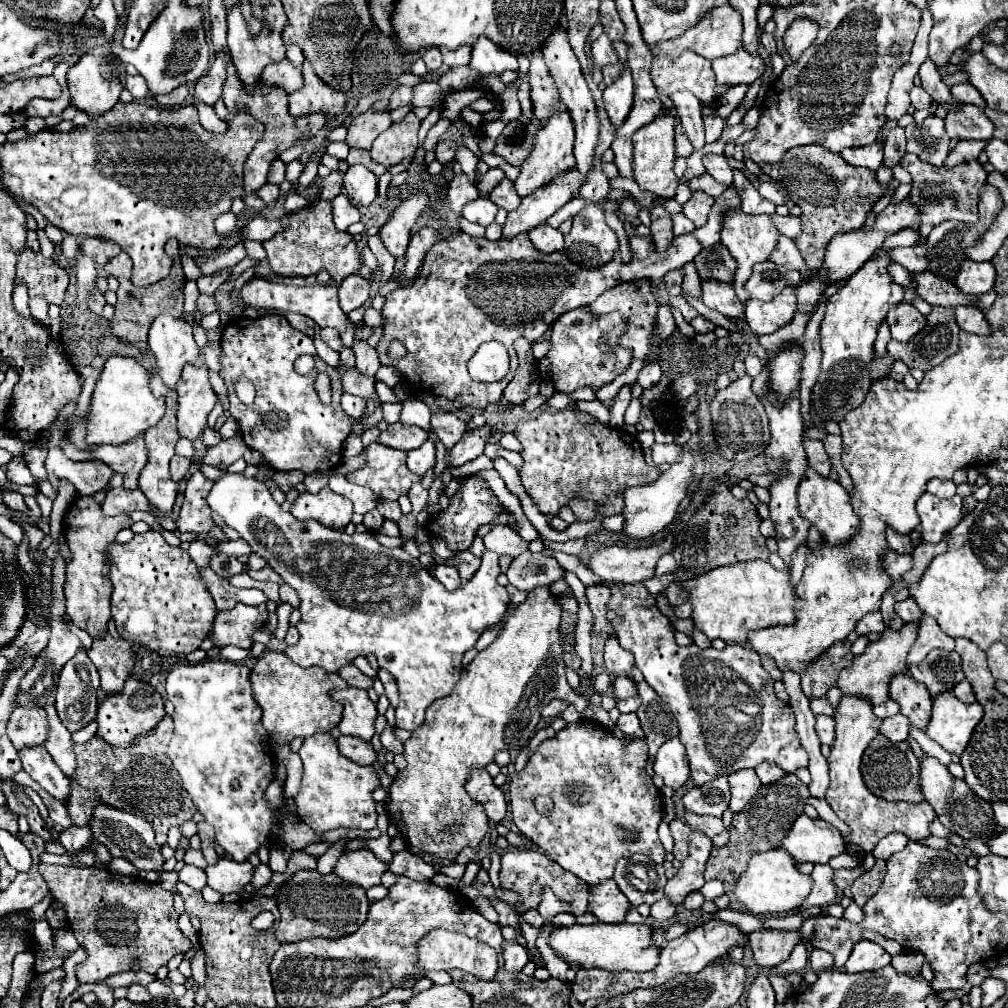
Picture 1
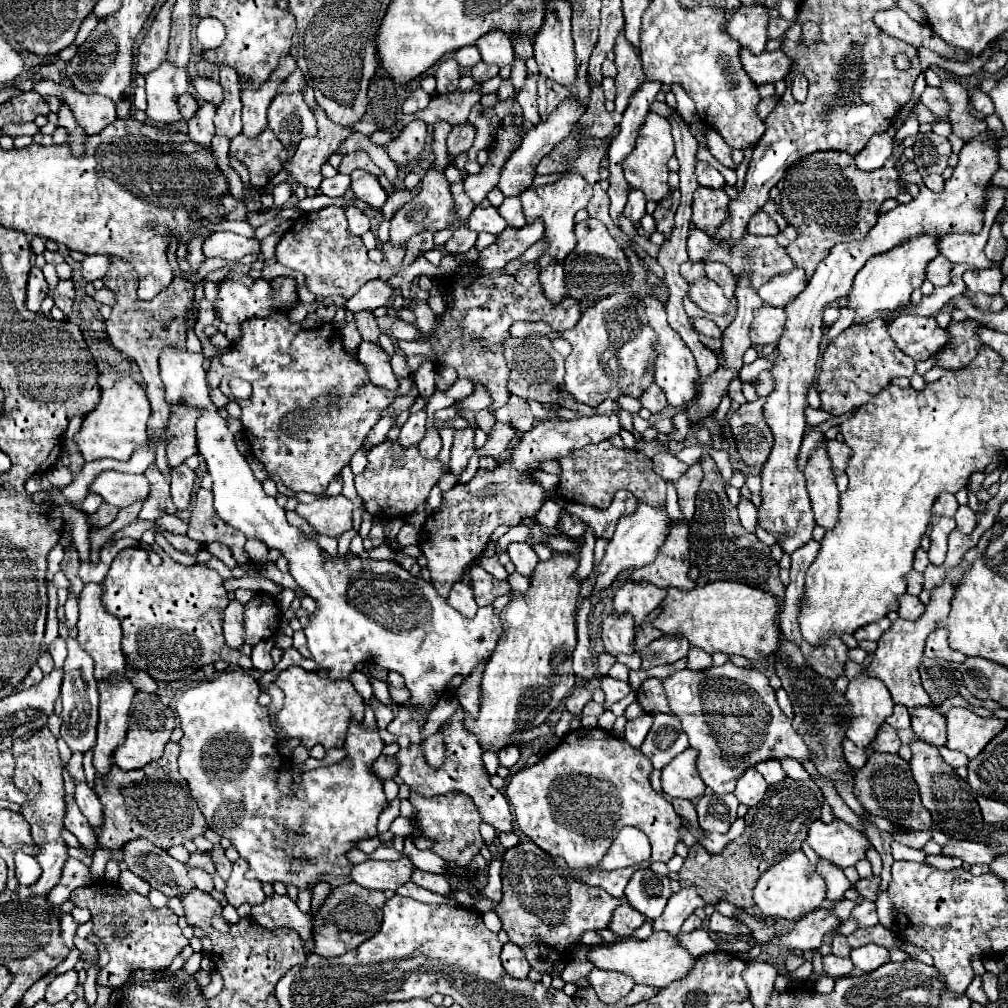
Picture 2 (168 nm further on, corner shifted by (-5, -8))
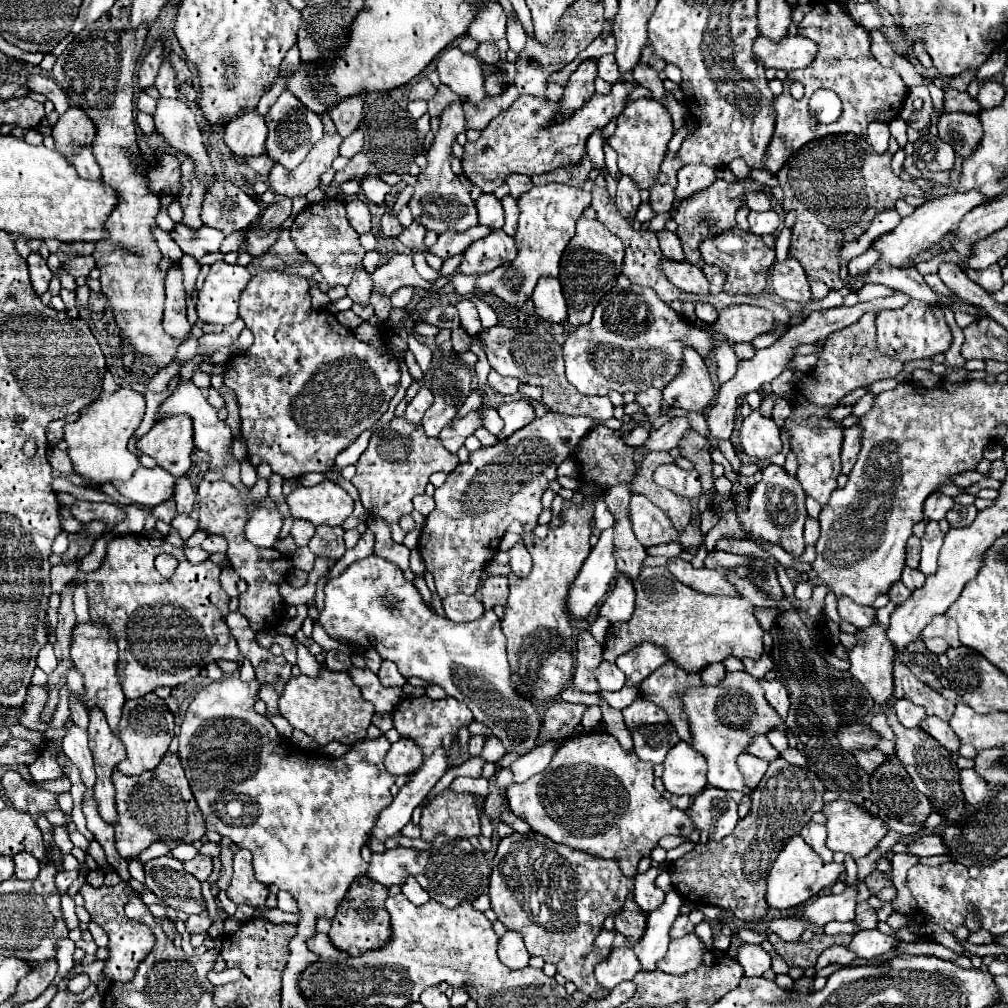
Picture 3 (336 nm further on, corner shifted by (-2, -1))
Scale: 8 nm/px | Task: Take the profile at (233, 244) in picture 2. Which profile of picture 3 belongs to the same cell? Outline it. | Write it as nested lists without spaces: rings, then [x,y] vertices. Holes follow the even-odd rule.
[[[177,223],[169,237],[181,247],[185,255],[191,255],[195,259],[203,257],[205,253],[217,253],[221,247],[221,241],[225,235],[217,229],[211,229],[207,225],[201,225],[199,229],[191,229],[183,223]]]

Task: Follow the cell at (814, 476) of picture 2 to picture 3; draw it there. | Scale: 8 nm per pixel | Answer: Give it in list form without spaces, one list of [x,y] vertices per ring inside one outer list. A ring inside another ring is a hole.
[[[865,313],[857,323],[841,329],[839,333],[829,335],[823,351],[819,353],[817,365],[805,375],[799,391],[793,395],[793,413],[785,419],[781,431],[791,439],[791,451],[797,455],[799,469],[797,479],[803,491],[813,497],[819,505],[827,505],[831,493],[837,489],[837,477],[841,473],[841,441],[843,429],[837,421],[829,417],[829,411],[835,409],[845,395],[857,387],[867,387],[875,381],[897,377],[903,369],[903,363],[891,357],[883,357],[877,351],[875,339],[875,313]]]

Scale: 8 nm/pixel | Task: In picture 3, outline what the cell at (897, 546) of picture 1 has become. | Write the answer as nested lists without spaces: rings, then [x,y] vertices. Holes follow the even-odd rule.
[[[911,535],[909,541],[907,541],[907,565],[917,569],[919,567],[919,553],[921,553],[921,543],[919,543],[919,537]]]

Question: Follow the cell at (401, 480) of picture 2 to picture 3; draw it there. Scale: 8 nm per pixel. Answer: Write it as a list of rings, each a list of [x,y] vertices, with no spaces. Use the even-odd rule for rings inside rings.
[[[393,417],[387,425],[371,435],[367,449],[355,463],[357,475],[351,479],[351,483],[359,491],[361,503],[369,515],[381,517],[389,525],[395,525],[403,515],[413,511],[411,499],[425,493],[431,473],[451,473],[457,465],[457,455],[449,453],[437,437],[425,437],[421,425],[409,425],[405,417]]]

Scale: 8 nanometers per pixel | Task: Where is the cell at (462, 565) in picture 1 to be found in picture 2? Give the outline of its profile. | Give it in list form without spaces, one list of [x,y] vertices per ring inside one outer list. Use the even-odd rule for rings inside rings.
[[[474,564],[470,568],[470,584],[472,584],[474,600],[476,600],[478,606],[488,606],[488,604],[494,602],[494,598],[510,592],[508,582],[498,582],[492,574],[488,574],[478,564]]]

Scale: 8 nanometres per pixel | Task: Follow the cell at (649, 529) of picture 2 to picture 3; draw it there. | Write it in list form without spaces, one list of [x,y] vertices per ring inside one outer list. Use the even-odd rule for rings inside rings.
[[[605,529],[569,589],[567,613],[573,619],[587,617],[597,601],[601,601],[603,595],[609,591],[615,573],[617,569],[613,555],[613,529]]]

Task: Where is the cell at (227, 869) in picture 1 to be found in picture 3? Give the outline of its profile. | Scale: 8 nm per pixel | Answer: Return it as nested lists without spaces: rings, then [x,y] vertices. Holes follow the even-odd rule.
[[[239,849],[233,857],[233,879],[227,895],[233,903],[245,903],[251,907],[261,907],[269,895],[269,887],[255,879],[251,853],[245,849]]]

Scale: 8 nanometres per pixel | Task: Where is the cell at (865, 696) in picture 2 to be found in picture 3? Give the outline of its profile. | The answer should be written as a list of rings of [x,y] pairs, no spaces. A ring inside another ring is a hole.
[[[873,621],[869,629],[857,631],[855,637],[857,645],[849,651],[849,673],[861,681],[875,703],[885,703],[893,693],[893,643],[879,621]]]

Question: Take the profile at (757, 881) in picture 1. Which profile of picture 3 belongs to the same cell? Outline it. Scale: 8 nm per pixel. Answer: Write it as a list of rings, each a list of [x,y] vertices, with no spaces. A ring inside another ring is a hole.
[[[801,835],[791,837],[785,849],[779,853],[773,869],[767,877],[767,903],[773,909],[791,909],[807,901],[809,897],[817,895],[821,889],[831,887],[843,875],[843,863],[823,863],[817,853],[803,841]]]

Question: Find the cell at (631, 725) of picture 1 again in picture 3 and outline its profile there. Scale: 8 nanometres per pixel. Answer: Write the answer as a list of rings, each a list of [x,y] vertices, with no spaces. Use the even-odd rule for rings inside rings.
[[[637,697],[627,709],[623,709],[623,717],[625,717],[625,725],[629,729],[637,729],[641,725],[649,725],[649,723],[669,723],[669,717],[665,711],[661,711],[657,705],[653,705],[651,701],[645,701],[641,697]]]

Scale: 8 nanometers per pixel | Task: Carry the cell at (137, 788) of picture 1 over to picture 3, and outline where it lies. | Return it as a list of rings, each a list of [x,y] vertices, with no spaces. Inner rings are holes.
[[[167,753],[161,765],[155,771],[141,775],[123,775],[121,771],[113,773],[113,785],[117,789],[117,811],[119,823],[115,825],[117,851],[123,859],[139,857],[149,845],[161,841],[173,845],[193,843],[207,833],[203,815],[195,807],[195,797],[185,779],[179,757]]]

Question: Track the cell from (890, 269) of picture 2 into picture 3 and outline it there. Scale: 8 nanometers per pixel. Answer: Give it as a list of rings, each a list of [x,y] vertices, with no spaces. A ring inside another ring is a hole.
[[[977,191],[975,193],[947,193],[945,197],[927,201],[919,205],[909,217],[905,217],[895,231],[885,233],[879,239],[875,239],[873,249],[877,249],[879,253],[885,253],[881,259],[891,263],[893,267],[905,267],[909,257],[915,257],[915,263],[929,261],[935,257],[935,253],[929,253],[929,247],[933,243],[941,243],[941,251],[947,251],[955,239],[953,235],[949,235],[949,229],[953,229],[963,219],[965,213],[969,213],[971,209],[983,203],[985,203],[985,197],[981,197],[981,193]]]

